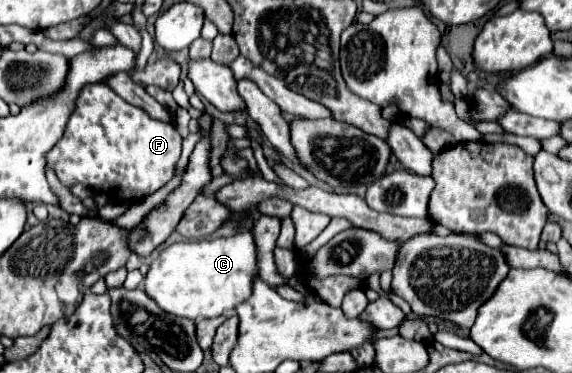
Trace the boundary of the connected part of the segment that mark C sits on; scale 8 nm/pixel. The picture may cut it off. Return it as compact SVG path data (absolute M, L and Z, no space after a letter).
M238 232L226 238L200 240L200 242L176 242L160 252L150 264L144 278L144 290L156 304L174 316L192 320L216 318L236 308L248 294L252 294L252 282L258 278L258 250L250 232Z

